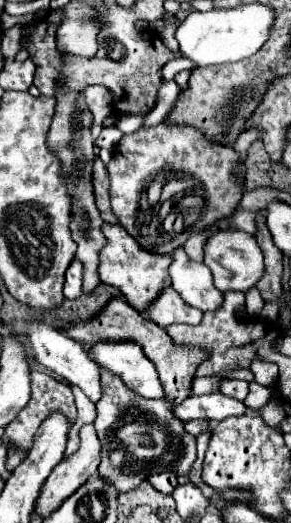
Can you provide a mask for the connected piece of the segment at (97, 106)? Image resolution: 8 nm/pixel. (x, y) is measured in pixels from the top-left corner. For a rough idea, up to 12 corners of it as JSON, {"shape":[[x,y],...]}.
{"shape":[[101,85],[85,87],[85,103],[93,113],[95,140],[103,119],[111,115],[113,95]]}

